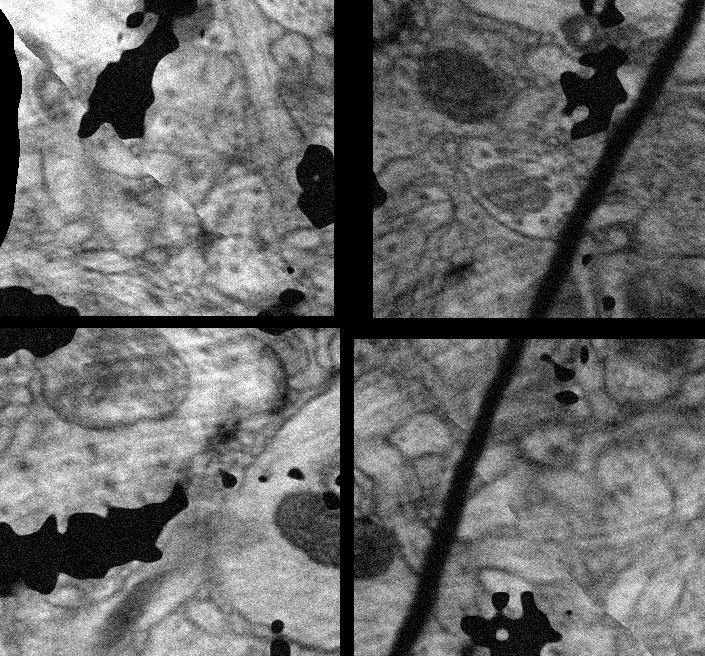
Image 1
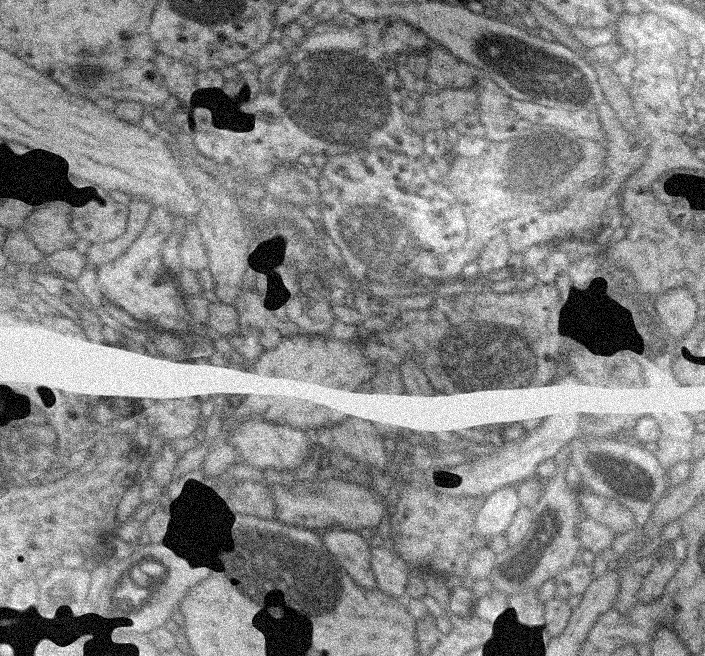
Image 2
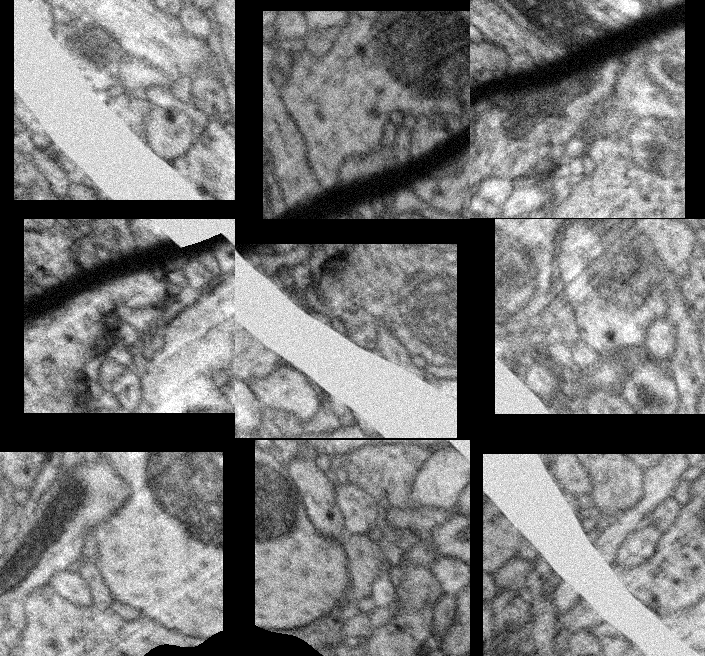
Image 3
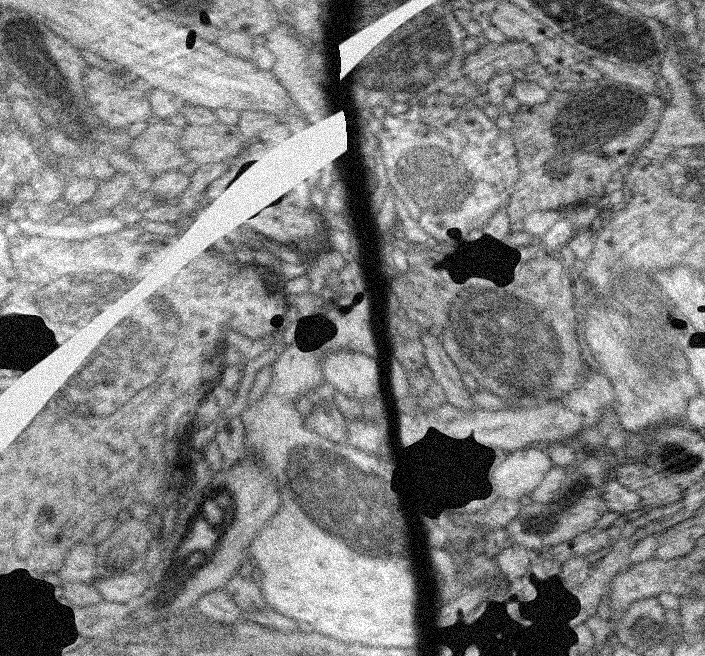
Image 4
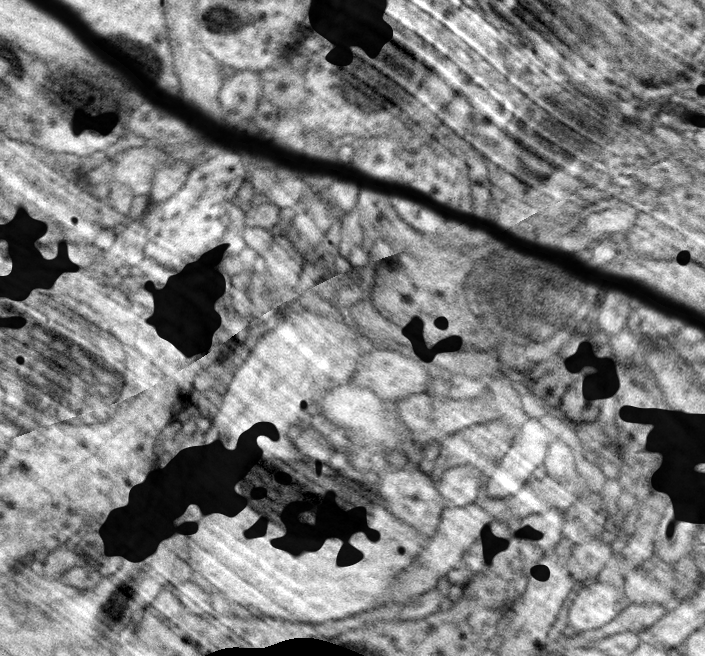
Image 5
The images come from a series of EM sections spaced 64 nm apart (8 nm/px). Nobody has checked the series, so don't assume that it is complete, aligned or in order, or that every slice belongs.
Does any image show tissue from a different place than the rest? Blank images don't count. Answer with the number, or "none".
none

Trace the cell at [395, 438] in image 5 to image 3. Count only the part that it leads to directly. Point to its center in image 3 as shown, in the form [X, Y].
[235, 402]

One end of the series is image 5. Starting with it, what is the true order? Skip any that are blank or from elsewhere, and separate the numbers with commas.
5, 1, 3, 4, 2

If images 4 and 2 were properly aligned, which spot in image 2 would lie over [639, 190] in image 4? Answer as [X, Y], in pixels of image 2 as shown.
[636, 216]

